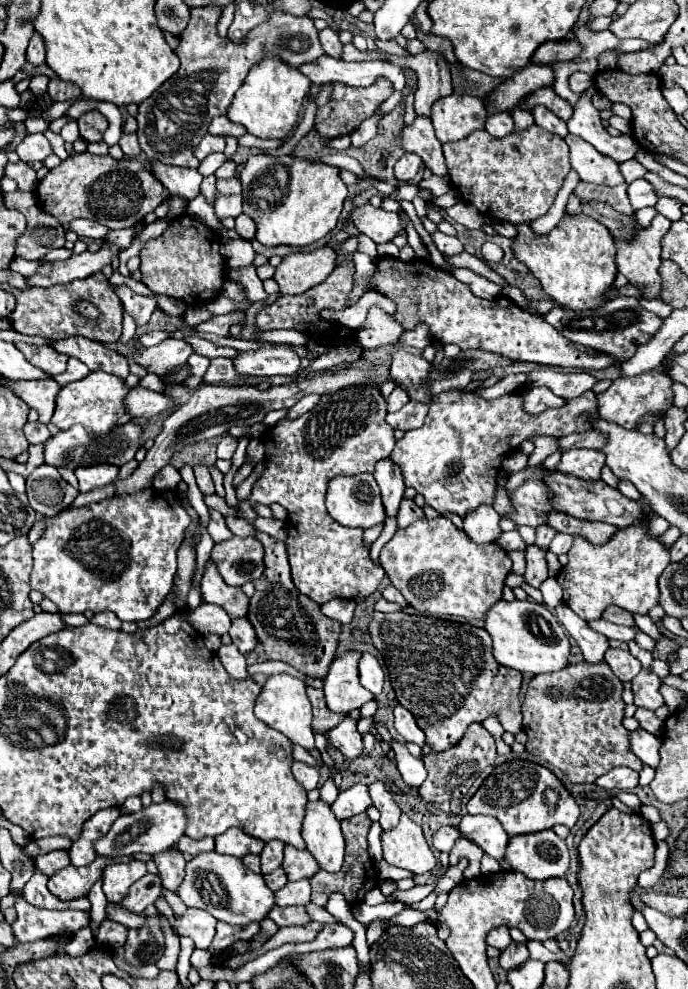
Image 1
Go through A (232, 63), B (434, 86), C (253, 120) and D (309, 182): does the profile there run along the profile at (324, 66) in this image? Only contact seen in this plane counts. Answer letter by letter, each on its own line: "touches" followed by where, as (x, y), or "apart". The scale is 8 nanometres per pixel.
A: touches (311, 62)
B: touches (373, 60)
C: touches (305, 75)
D: apart

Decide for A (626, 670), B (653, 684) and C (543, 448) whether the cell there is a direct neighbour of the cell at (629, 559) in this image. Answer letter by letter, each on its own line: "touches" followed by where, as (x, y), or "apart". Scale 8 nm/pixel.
A: apart
B: apart
C: apart

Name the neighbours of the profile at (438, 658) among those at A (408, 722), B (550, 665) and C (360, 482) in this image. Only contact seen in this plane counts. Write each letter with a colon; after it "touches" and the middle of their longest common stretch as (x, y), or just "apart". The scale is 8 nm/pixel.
A: touches (415, 721)
B: touches (494, 655)
C: apart

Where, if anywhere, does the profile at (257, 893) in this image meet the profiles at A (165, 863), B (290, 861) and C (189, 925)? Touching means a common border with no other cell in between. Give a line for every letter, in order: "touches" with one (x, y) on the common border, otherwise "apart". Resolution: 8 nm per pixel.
A: touches (183, 876)
B: apart
C: touches (206, 910)

